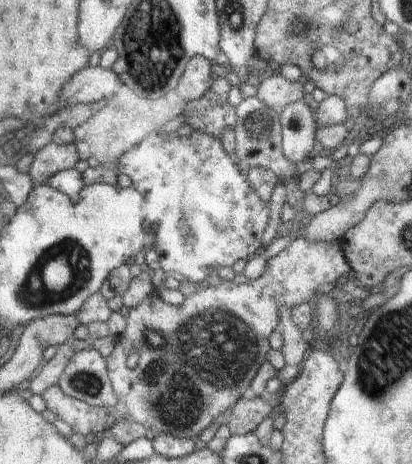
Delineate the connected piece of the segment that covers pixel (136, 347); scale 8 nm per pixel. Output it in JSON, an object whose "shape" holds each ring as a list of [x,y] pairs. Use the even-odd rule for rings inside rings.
{"shape":[[[299,235],[285,249],[271,257],[266,272],[258,279],[240,285],[232,280],[223,280],[215,287],[208,286],[202,292],[186,296],[182,305],[178,307],[162,301],[156,292],[152,292],[136,307],[130,308],[128,316],[125,317],[126,331],[117,337],[112,355],[106,358],[109,378],[116,397],[114,407],[88,405],[60,391],[60,387],[56,384],[41,395],[46,403],[46,409],[50,409],[56,417],[68,423],[74,433],[80,435],[96,433],[100,438],[108,434],[115,423],[136,421],[154,434],[164,433],[184,439],[199,438],[203,429],[210,427],[216,418],[233,408],[256,377],[270,349],[268,337],[272,331],[280,328],[278,304],[285,305],[288,309],[301,308],[311,297],[333,286],[346,272],[351,272],[351,267],[346,261],[339,240],[314,243]],[[132,353],[138,355],[138,365],[134,369],[126,364],[128,355]]]}

